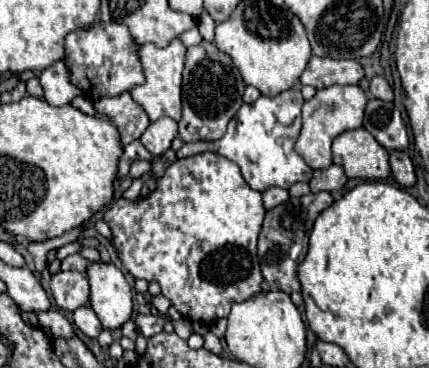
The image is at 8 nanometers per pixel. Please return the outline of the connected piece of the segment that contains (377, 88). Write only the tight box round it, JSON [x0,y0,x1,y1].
[370,76,394,102]

